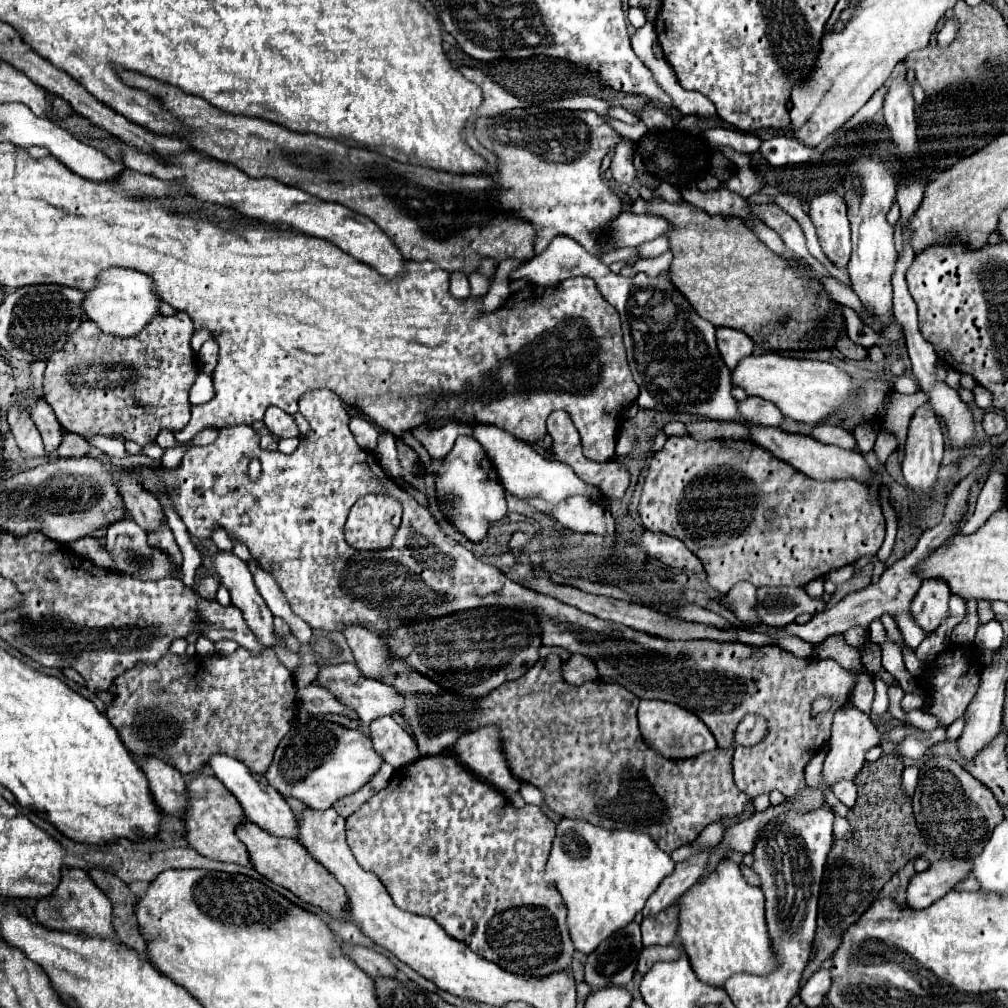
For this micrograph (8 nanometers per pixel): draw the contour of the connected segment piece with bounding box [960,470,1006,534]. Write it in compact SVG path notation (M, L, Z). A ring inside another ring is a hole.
M994 470L988 476L988 480L978 496L978 504L976 504L974 514L960 526L962 534L976 532L976 528L980 528L990 518L992 512L1000 510L1006 504L1004 492L1006 492L1006 476L1002 474L1002 470Z

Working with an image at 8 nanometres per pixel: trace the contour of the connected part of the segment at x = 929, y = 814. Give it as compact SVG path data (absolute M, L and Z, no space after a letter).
M942 756L934 758L934 762L924 762L920 768L912 808L916 826L926 844L946 858L976 858L990 840L992 830L1004 820L1004 812L996 798L958 762Z

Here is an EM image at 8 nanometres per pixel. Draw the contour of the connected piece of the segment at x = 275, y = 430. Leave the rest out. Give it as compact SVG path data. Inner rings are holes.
M274 406L270 410L266 410L264 424L276 438L290 438L290 436L298 436L300 434L298 426L292 420L292 416L286 414L284 410L274 408Z

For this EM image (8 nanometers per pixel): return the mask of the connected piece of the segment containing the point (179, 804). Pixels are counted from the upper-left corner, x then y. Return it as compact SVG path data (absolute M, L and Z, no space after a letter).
M134 756L134 758L140 770L148 778L148 786L154 802L166 814L182 816L182 810L186 808L186 792L184 792L186 780L182 778L182 774L170 764L162 762L160 758L152 758L152 756Z

